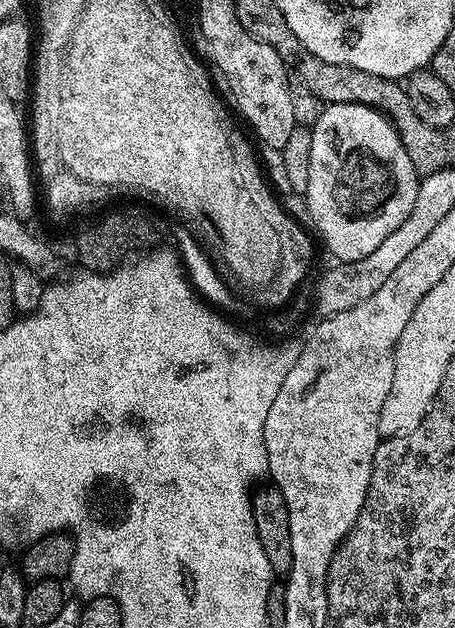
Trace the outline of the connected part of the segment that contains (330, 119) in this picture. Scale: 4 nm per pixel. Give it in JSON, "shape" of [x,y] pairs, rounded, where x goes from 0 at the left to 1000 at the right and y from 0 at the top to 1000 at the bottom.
{"shape":[[[774,161],[749,167],[714,166],[684,207],[681,291],[664,309],[666,318],[677,318],[677,339],[714,393],[738,408],[741,417],[804,412],[804,406],[824,400],[862,369],[875,368],[892,342],[901,342],[910,311],[919,311],[923,282],[877,209],[833,174],[782,167]]]}

